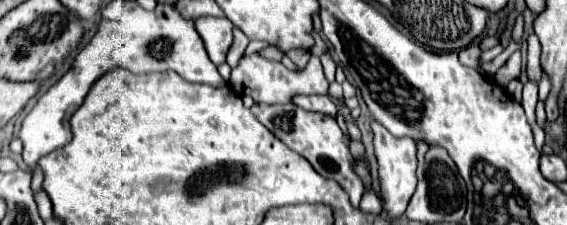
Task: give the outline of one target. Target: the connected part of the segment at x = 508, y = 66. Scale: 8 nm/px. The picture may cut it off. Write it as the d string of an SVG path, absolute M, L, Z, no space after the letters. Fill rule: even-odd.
M513 52L509 56L509 60L497 70L495 82L503 86L503 84L509 84L511 80L519 78L519 74L521 74L521 52Z

